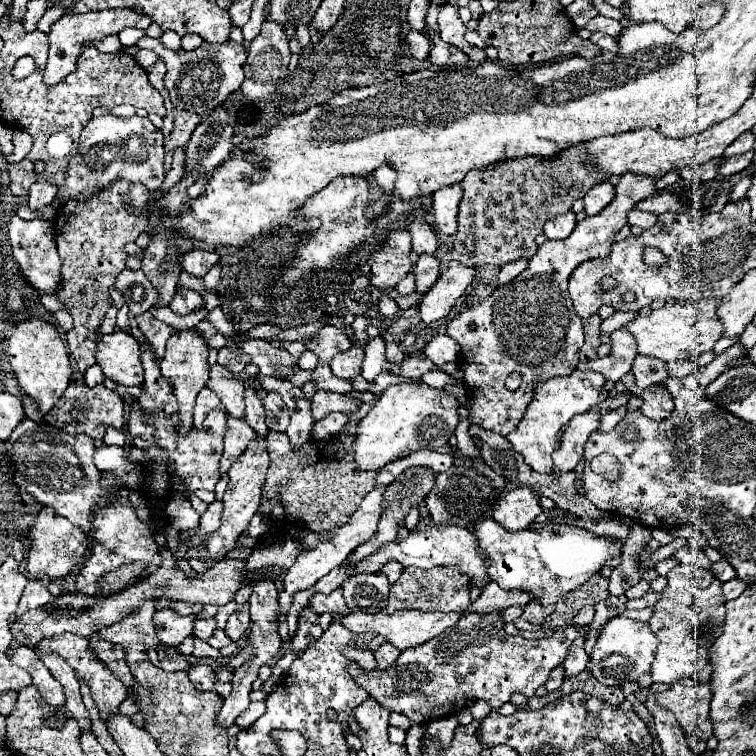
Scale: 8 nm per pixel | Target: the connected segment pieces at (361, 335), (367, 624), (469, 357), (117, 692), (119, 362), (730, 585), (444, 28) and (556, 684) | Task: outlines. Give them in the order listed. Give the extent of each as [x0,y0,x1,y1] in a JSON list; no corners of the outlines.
[[353,315,369,347],[341,611,463,651],[447,173,657,435],[37,633,127,719],[95,331,143,385],[723,577,747,601],[439,3,487,63],[545,665,565,693]]

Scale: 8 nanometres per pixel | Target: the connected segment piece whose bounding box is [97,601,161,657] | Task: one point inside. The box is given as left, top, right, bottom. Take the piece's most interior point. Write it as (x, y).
(136, 631)

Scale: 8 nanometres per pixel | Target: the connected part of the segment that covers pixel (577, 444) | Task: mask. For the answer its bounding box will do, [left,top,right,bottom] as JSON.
[553,393,629,475]

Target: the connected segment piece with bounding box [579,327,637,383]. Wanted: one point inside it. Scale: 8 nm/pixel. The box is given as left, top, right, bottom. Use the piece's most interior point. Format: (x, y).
(613, 367)

